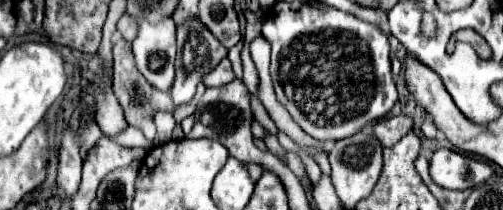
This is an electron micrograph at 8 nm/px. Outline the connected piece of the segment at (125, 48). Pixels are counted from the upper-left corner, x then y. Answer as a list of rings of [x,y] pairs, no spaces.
[[[118,38],[116,44],[114,44],[114,82],[112,82],[112,90],[114,90],[118,102],[124,108],[126,122],[130,126],[140,128],[148,140],[154,140],[154,136],[156,136],[156,126],[154,126],[154,120],[152,120],[154,112],[156,110],[172,112],[174,104],[172,104],[172,98],[170,98],[168,92],[158,92],[154,86],[146,84],[146,78],[138,72],[136,64],[134,64],[130,42],[126,42],[124,38]]]

